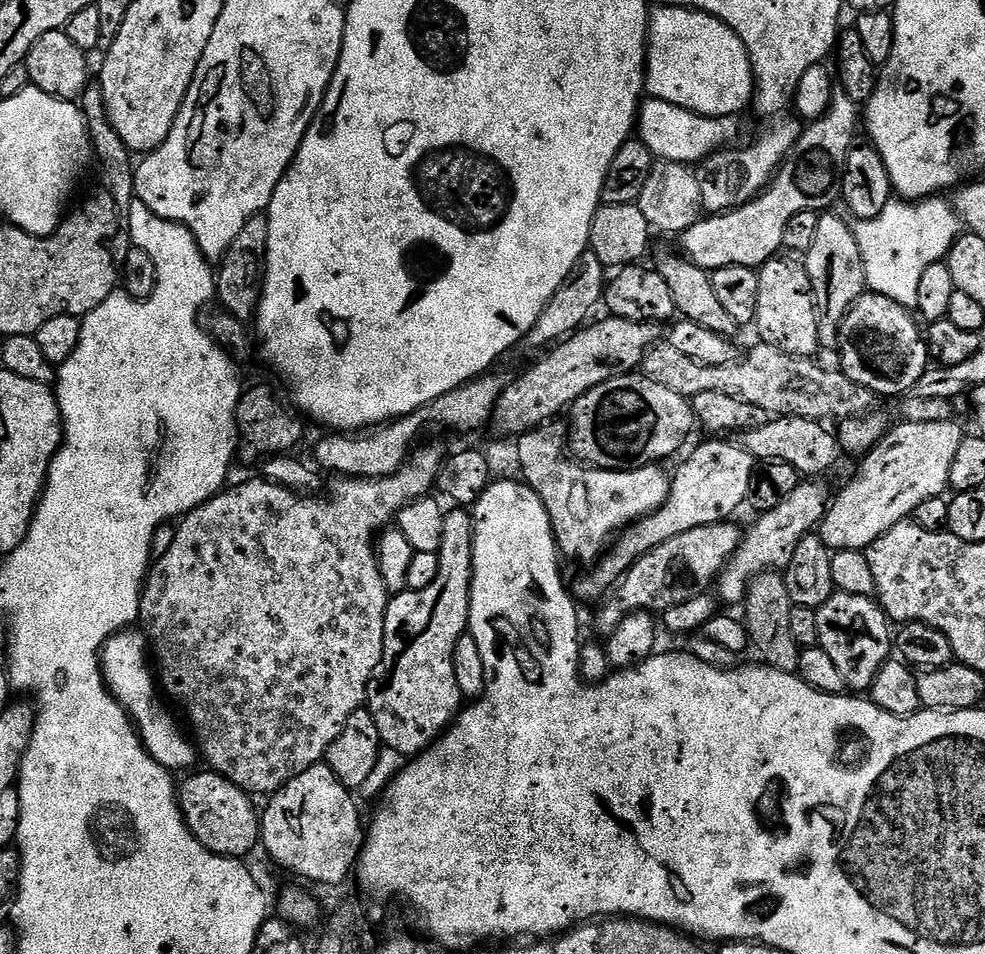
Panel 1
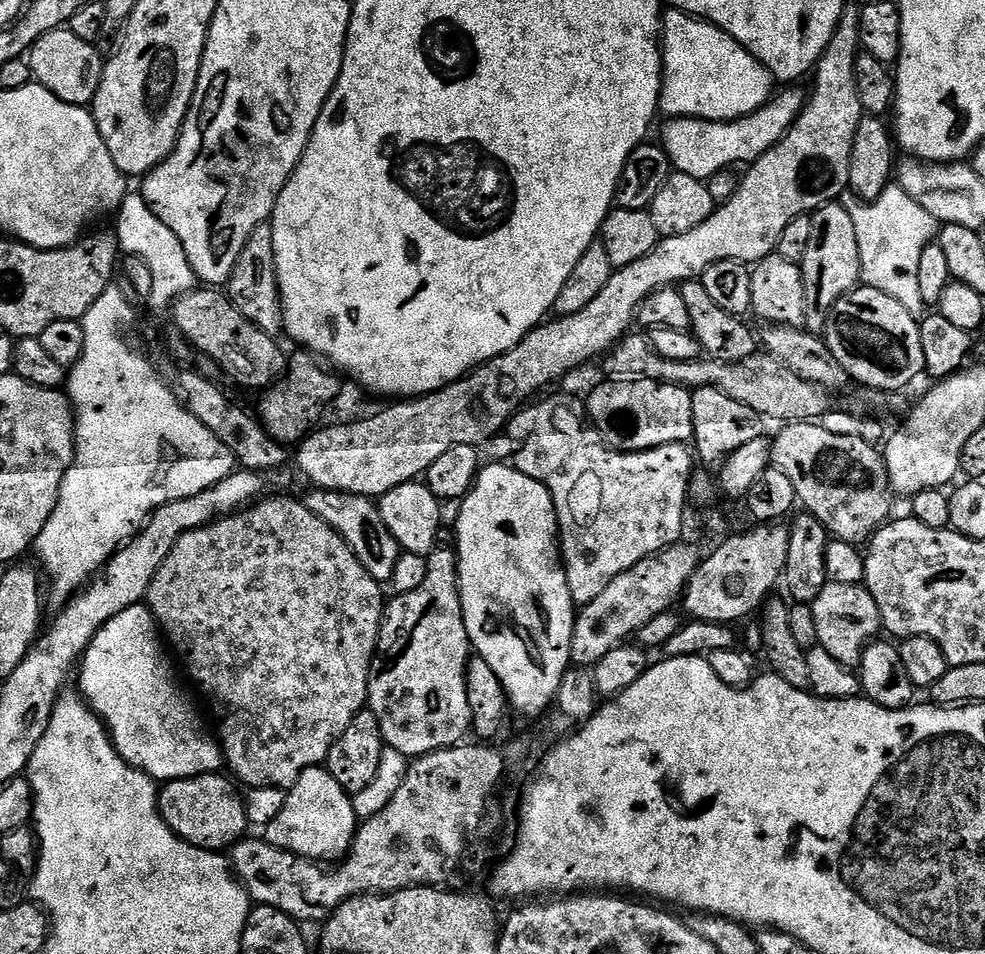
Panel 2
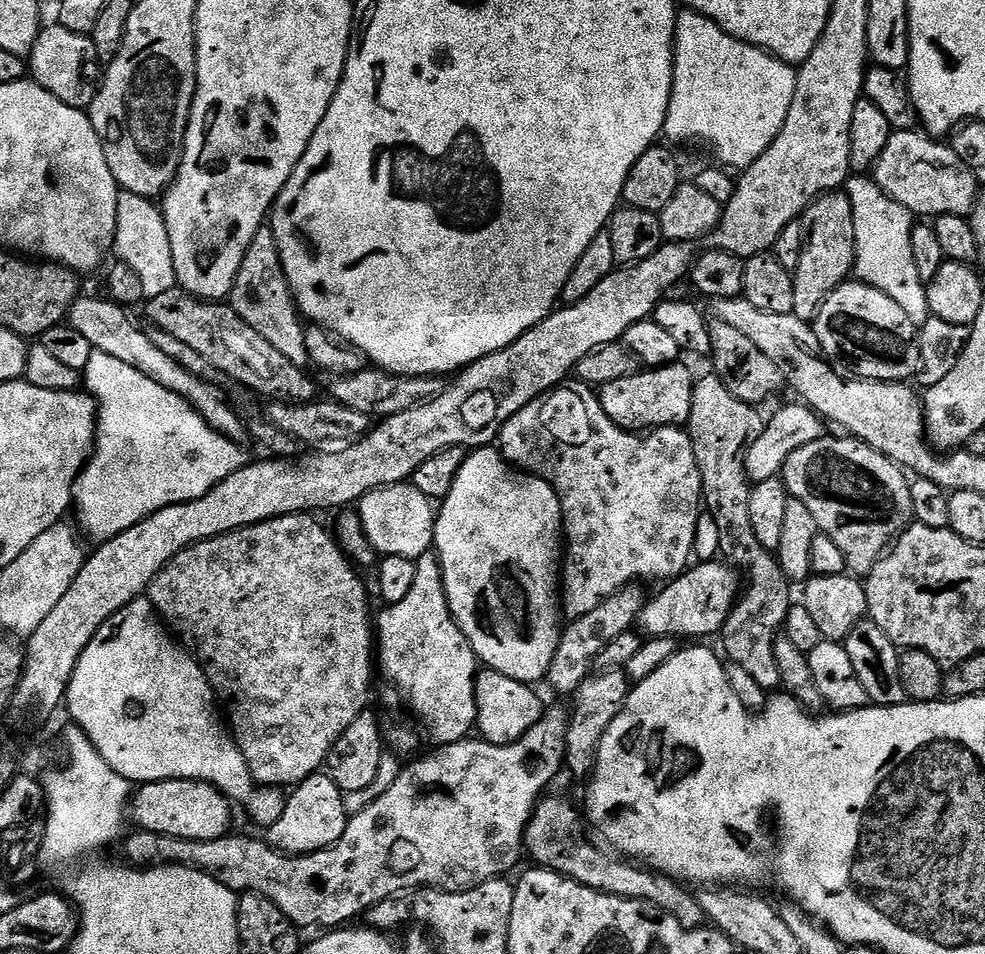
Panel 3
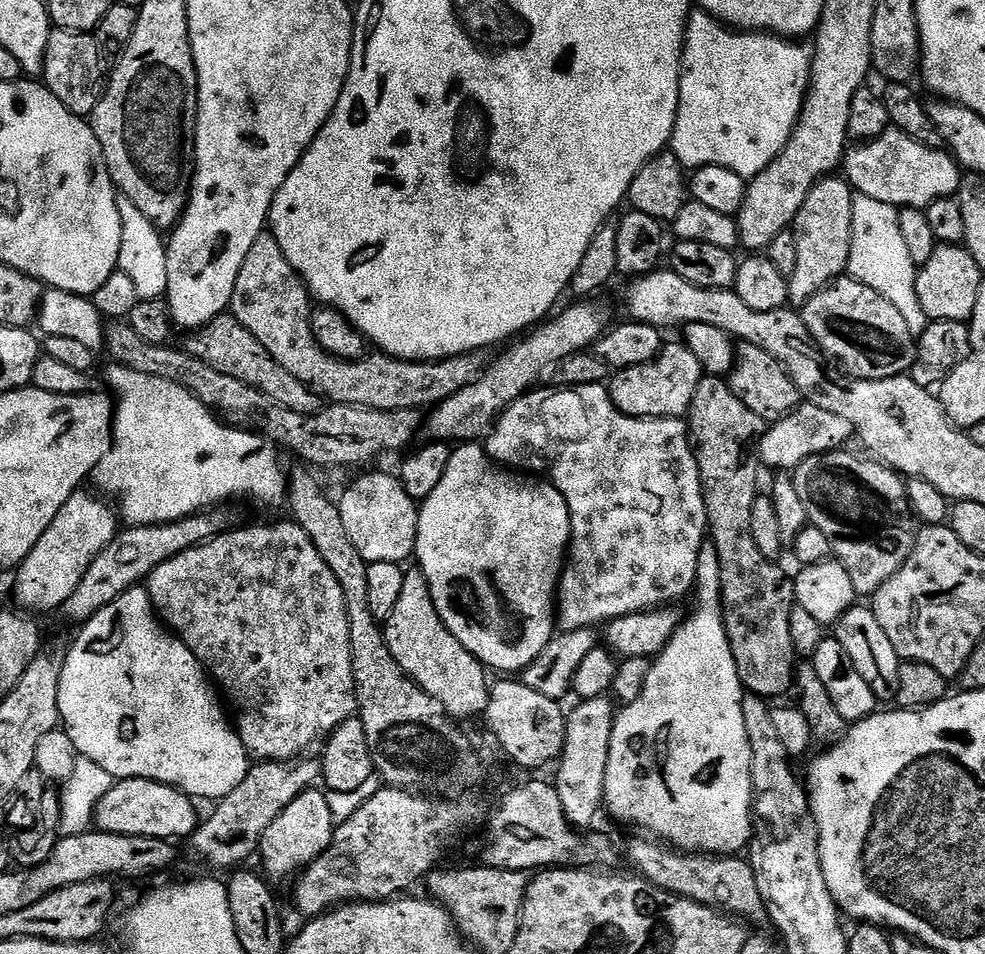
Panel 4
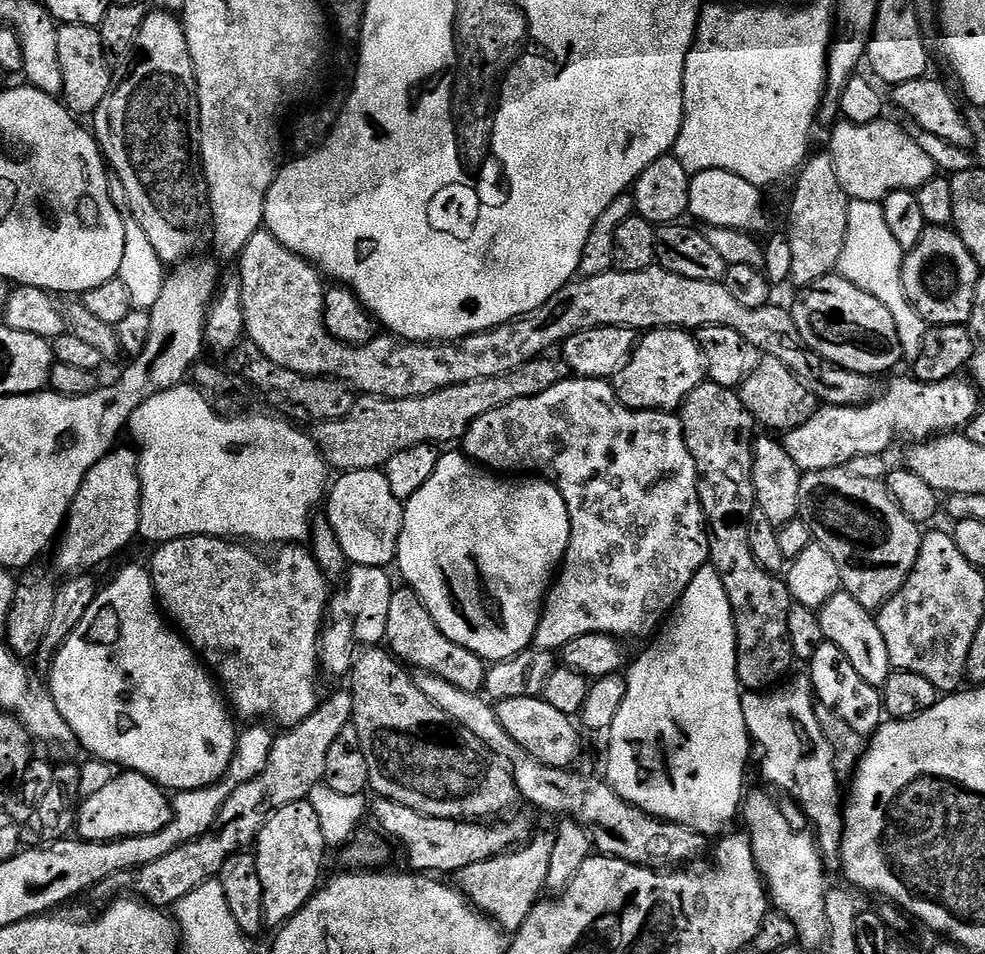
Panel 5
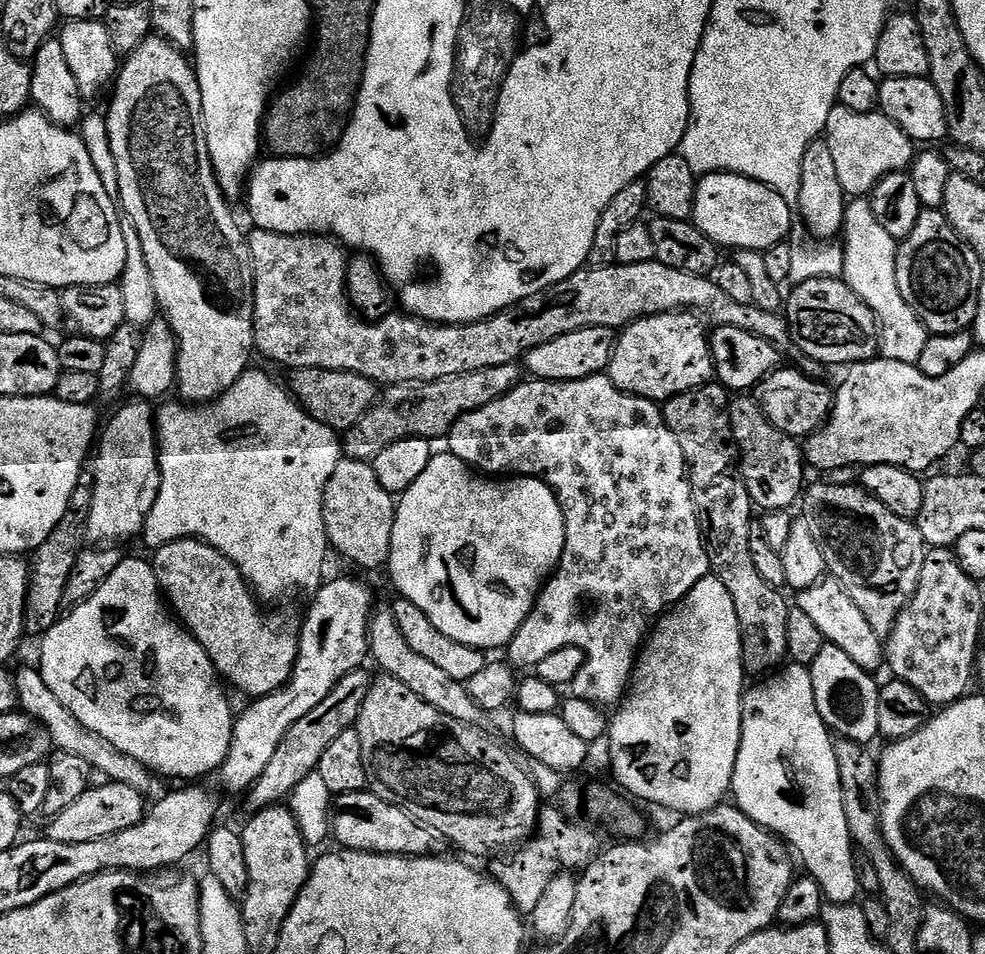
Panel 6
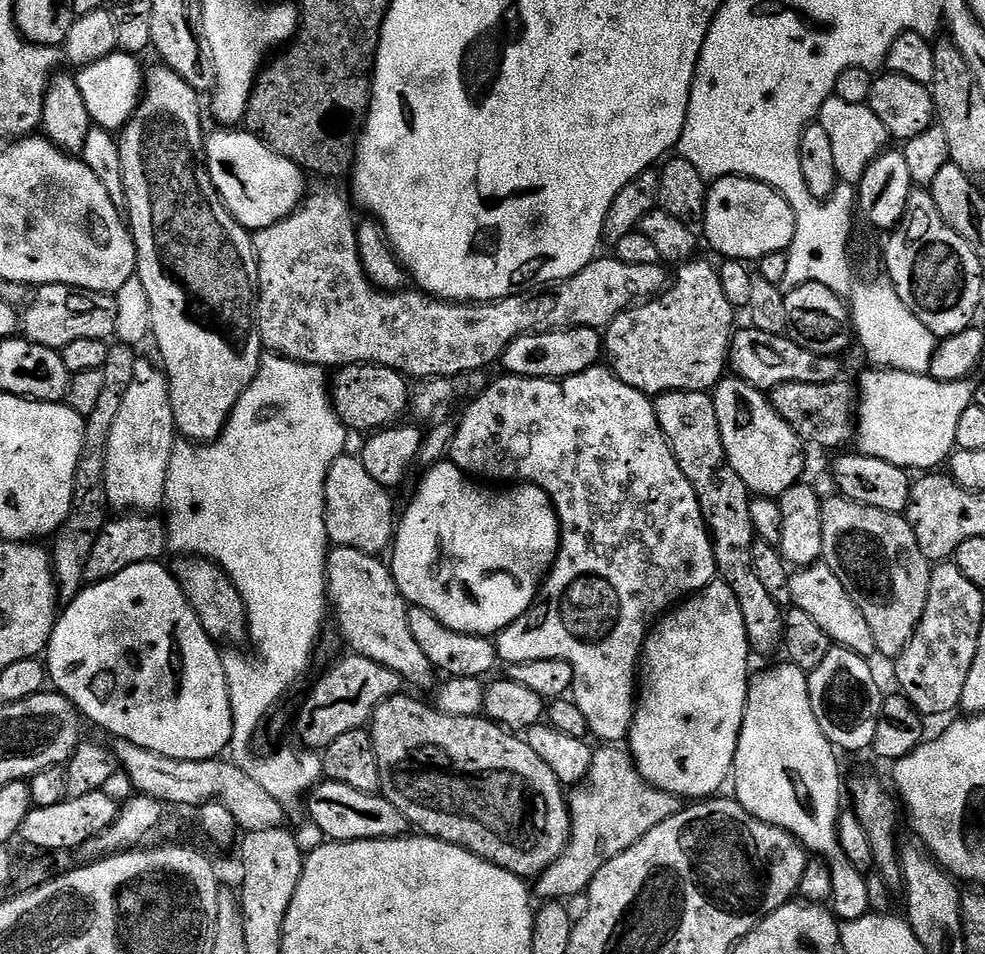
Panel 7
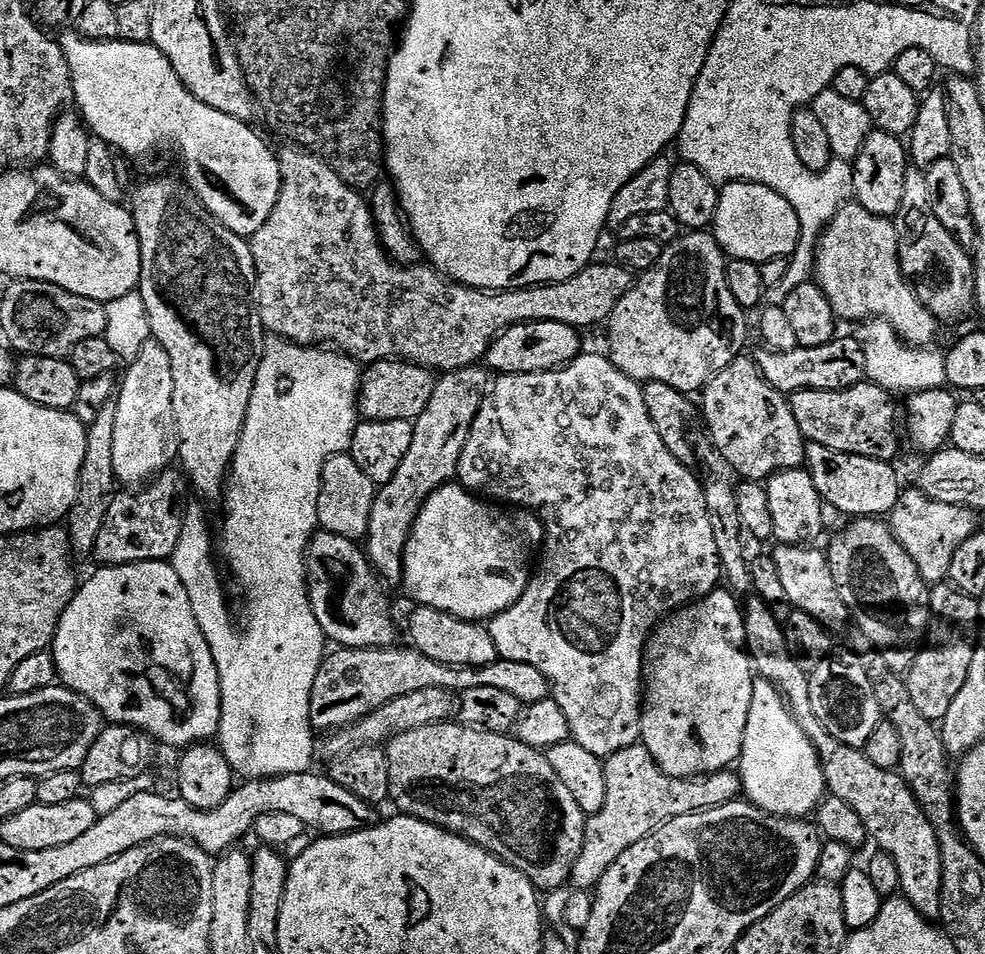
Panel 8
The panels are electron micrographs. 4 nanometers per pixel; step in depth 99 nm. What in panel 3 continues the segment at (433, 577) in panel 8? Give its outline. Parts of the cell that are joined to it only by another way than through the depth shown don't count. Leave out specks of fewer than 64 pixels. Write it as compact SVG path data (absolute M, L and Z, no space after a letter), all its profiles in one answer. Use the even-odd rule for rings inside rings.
M485 446L473 448L467 453L452 482L452 488L444 497L435 513L435 527L432 529L432 542L435 555L438 557L438 571L442 581L442 591L452 613L452 619L462 630L462 634L470 642L476 652L477 661L481 665L493 668L495 672L506 674L506 678L514 678L523 684L535 685L536 680L543 681L550 670L550 662L554 662L554 650L560 641L561 625L556 625L558 616L558 581L562 576L562 525L564 516L560 512L560 503L556 492L542 478L530 476L512 467L495 447Z

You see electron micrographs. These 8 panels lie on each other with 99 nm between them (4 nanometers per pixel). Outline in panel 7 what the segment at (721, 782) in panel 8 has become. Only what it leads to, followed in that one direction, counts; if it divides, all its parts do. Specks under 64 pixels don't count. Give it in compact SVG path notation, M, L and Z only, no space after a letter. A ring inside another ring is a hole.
M612 742L605 743L593 751L588 776L582 784L575 785L571 789L567 801L568 812L572 816L572 833L566 850L534 880L535 895L544 902L564 902L567 901L567 896L583 897L588 891L594 874L598 874L598 870L602 870L602 866L606 866L610 858L618 858L622 850L630 850L630 846L634 846L638 838L650 834L650 830L654 830L658 822L666 822L666 818L678 814L682 807L681 797L670 794L666 790L658 790L653 784L647 784L632 763L632 754L627 747L617 746Z

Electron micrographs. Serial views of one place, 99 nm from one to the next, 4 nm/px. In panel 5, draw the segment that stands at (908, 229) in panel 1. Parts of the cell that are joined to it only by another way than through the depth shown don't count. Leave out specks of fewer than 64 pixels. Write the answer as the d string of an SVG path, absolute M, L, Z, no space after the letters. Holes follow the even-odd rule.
M851 201L846 226L846 246L842 246L839 275L854 282L854 286L866 290L866 294L874 294L874 298L878 298L878 302L882 302L882 306L890 310L897 326L903 359L911 362L918 358L918 350L922 350L922 338L928 333L929 325L922 314L914 310L910 298L904 293L902 270L905 255L904 249L898 246L898 241L890 232L883 203Z

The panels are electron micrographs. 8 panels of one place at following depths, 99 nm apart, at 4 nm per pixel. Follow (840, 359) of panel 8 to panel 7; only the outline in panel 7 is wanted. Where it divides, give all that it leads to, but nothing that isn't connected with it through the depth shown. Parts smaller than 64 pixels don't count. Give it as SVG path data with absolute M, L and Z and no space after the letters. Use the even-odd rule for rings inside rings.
M745 326L745 328L737 327L733 331L732 341L728 347L727 367L731 375L750 382L750 386L754 386L759 392L768 394L786 382L829 384L841 379L840 362L835 356L814 354L798 346L798 342L794 342L787 334L783 336L766 334L766 330Z

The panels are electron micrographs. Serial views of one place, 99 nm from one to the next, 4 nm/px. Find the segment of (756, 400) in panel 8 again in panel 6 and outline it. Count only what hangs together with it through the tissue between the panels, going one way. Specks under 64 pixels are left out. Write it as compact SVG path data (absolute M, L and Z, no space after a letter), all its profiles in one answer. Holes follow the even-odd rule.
M740 394L729 403L732 433L736 439L738 472L750 494L753 505L761 513L783 512L801 499L806 488L806 461L801 445L782 430L770 426L766 414L748 394Z

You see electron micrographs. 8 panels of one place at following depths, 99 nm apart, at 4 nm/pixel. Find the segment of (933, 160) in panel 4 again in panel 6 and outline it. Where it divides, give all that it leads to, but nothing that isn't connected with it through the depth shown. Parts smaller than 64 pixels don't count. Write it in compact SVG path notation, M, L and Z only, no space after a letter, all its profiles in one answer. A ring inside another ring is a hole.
M832 108L828 115L826 139L830 154L834 157L838 182L848 198L867 197L883 176L912 167L914 141L879 110L870 114L858 114L849 108Z

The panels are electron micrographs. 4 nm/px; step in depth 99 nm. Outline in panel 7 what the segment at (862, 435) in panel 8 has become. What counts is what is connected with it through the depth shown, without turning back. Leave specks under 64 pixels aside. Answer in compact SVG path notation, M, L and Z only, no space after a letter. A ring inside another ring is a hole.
M841 378L829 384L811 384L810 382L786 382L772 389L770 399L774 410L790 422L805 445L817 444L820 448L840 448L851 441L856 427L858 411L858 392Z

